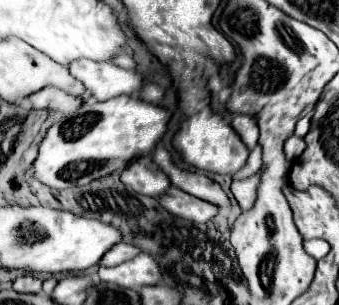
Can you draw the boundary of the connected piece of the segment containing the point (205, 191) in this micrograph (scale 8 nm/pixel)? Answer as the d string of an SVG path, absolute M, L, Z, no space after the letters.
M157 146L157 150L153 152L153 160L159 164L159 168L163 168L163 172L169 176L173 186L177 186L183 192L189 192L201 200L207 200L219 208L229 206L227 194L221 190L221 186L215 180L211 180L203 172L189 172L189 170L179 168L163 146Z

